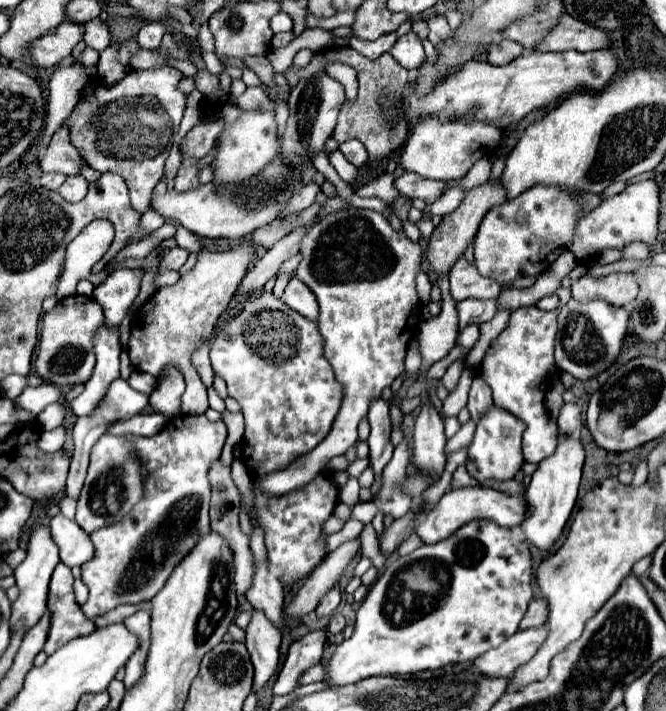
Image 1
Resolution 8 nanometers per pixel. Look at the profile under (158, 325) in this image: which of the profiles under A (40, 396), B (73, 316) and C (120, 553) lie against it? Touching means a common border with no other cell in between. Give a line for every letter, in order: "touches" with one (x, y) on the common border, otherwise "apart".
A: apart
B: apart
C: touches (192, 414)

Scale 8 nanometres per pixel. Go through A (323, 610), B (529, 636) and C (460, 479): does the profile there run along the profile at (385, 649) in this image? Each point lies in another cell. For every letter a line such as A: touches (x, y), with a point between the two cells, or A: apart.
A: apart
B: touches (494, 647)
C: apart

